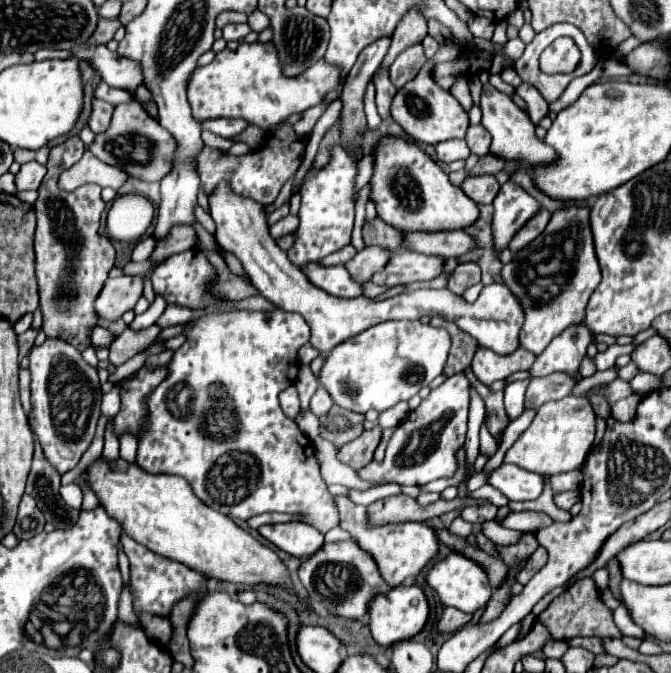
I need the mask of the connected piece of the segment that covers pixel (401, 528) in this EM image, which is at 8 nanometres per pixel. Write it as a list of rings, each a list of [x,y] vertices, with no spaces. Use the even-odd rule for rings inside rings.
[[[338,496],[336,506],[340,512],[340,528],[350,532],[352,540],[368,554],[372,554],[380,576],[388,586],[402,586],[402,584],[412,584],[416,574],[436,556],[438,552],[438,538],[430,526],[424,522],[398,522],[398,524],[382,524],[374,526],[370,524],[366,516],[366,506],[354,504],[350,498]]]

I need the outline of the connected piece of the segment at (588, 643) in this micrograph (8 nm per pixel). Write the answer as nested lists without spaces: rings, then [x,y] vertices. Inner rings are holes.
[[[572,638],[572,640],[568,640],[566,644],[568,644],[570,648],[574,648],[574,646],[586,648],[586,650],[590,650],[590,652],[594,652],[594,654],[602,654],[602,652],[604,652],[602,642],[600,642],[598,638]]]

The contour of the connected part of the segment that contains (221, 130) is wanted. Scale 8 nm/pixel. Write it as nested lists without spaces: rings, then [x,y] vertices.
[[[242,118],[236,120],[210,120],[210,122],[202,122],[202,128],[220,134],[224,138],[234,138],[238,134],[242,134],[246,128],[250,126],[250,122],[244,122]]]

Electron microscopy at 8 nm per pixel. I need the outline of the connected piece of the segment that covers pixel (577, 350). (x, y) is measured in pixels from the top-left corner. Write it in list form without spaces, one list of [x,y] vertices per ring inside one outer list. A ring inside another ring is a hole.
[[[580,324],[580,326],[570,326],[564,330],[564,334],[556,336],[550,346],[536,358],[532,364],[530,378],[540,378],[548,376],[554,372],[564,372],[574,378],[574,382],[580,382],[578,366],[582,358],[586,356],[586,348],[590,344],[590,330]]]

